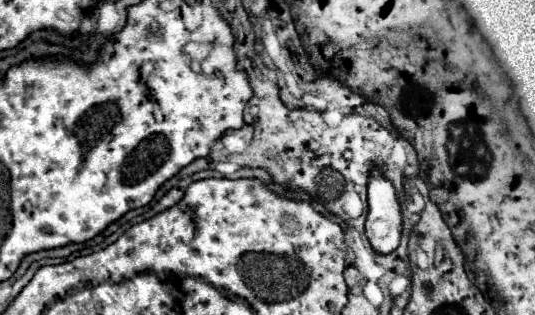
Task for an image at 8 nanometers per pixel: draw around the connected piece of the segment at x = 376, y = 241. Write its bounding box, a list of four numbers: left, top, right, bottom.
[365,170,401,254]

